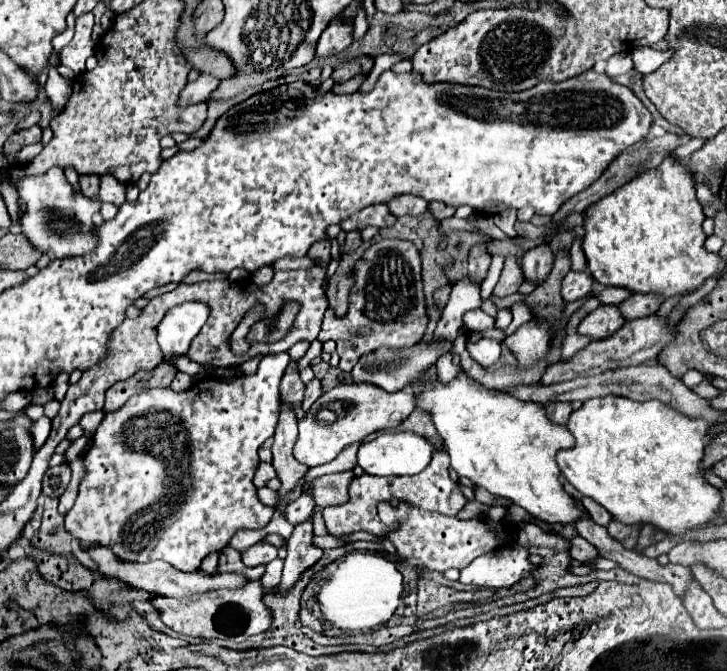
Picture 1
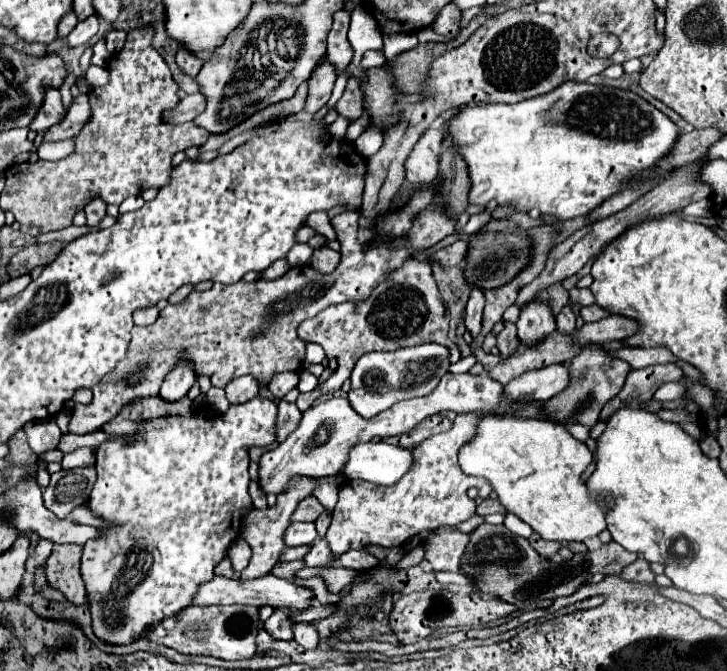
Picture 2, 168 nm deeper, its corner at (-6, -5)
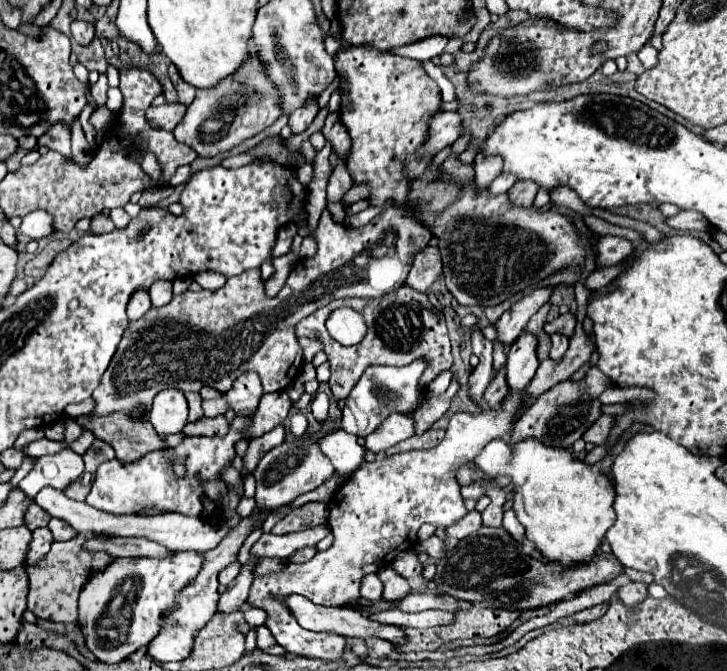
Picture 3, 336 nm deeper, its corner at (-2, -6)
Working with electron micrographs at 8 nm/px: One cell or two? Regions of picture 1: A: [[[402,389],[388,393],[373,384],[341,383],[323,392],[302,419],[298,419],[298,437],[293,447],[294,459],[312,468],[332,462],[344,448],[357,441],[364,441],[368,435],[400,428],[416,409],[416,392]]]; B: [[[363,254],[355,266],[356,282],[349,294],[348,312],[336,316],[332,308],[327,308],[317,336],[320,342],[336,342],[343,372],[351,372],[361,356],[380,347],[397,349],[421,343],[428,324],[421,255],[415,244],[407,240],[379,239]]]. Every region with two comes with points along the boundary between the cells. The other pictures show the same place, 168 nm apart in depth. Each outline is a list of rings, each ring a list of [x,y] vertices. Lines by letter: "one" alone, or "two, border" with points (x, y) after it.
A: one
B: one

